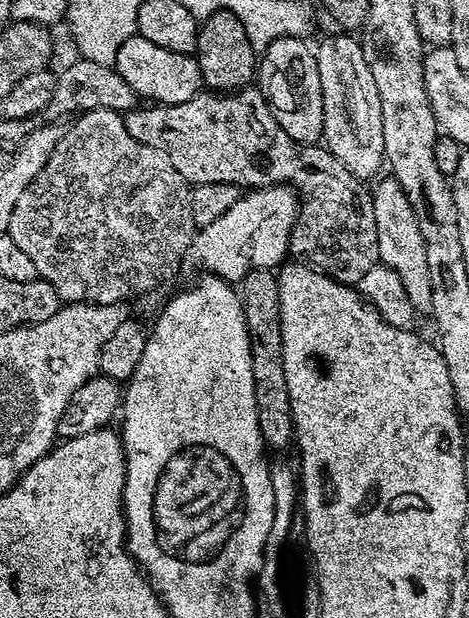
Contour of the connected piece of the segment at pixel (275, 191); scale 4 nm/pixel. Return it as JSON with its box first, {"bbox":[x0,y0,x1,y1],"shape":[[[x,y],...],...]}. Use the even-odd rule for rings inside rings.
{"bbox":[185,186,299,282],"shape":[[[289,186],[247,191],[216,222],[195,231],[185,263],[199,268],[199,273],[218,276],[227,282],[240,282],[252,270],[277,269],[290,252],[290,235],[298,222],[299,211],[299,197]]]}

